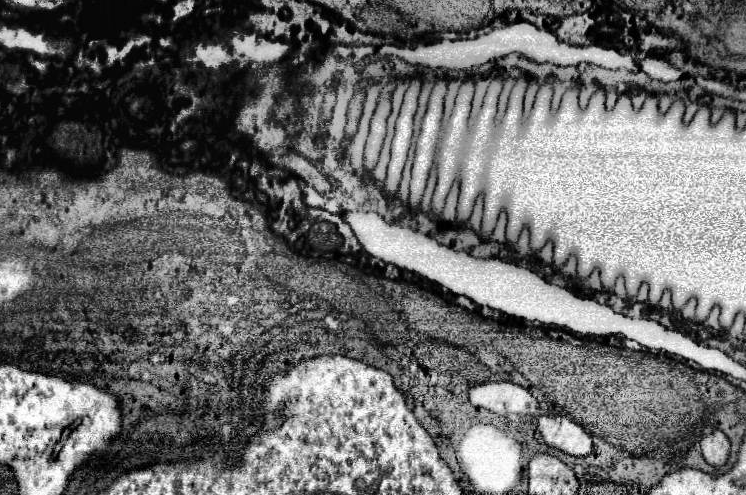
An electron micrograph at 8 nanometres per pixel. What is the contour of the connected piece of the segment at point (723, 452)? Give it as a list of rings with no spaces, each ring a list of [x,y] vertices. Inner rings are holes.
[[[716,430],[712,432],[710,436],[704,436],[700,440],[700,446],[702,446],[702,454],[704,454],[704,460],[714,466],[714,468],[720,468],[726,464],[728,456],[730,456],[730,440],[726,438],[724,432]]]

